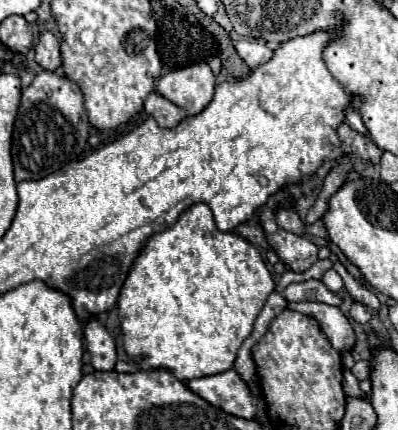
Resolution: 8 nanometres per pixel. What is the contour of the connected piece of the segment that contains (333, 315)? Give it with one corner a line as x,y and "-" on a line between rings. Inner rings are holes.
289,302
289,308
315,318
319,322
319,326
323,328
323,334
329,338
331,346
337,352
349,350
353,346
353,342
355,342
353,328
337,306
329,306
329,304
321,304
321,302

